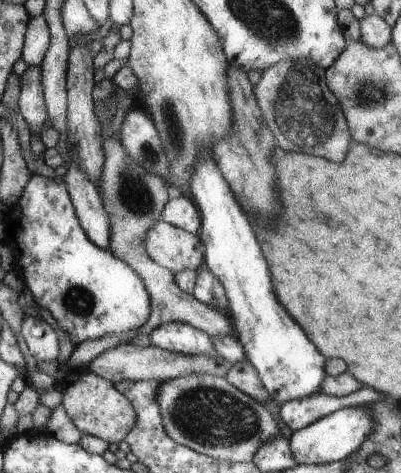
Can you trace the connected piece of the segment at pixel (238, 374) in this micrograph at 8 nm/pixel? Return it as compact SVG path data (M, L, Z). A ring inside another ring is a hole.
M245 359L242 362L234 363L226 373L225 378L227 378L231 384L234 384L236 388L242 392L246 392L246 394L255 399L256 402L266 404L271 415L275 416L275 420L280 429L279 433L287 437L287 439L291 437L293 431L290 427L287 427L287 424L282 420L280 403L271 397L267 388L262 384L257 370L251 365L249 360Z

